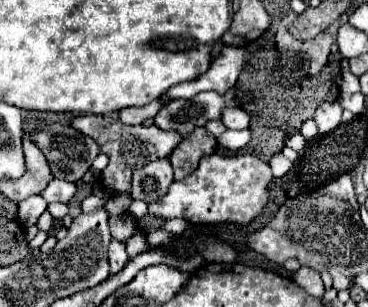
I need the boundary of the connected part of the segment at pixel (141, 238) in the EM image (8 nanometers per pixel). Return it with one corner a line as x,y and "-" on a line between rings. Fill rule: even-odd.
135,231
135,235
125,241
125,245
127,245
129,257
135,257
135,255
139,255
139,253
143,253
143,251
149,249
149,245
145,241
145,235
141,231

